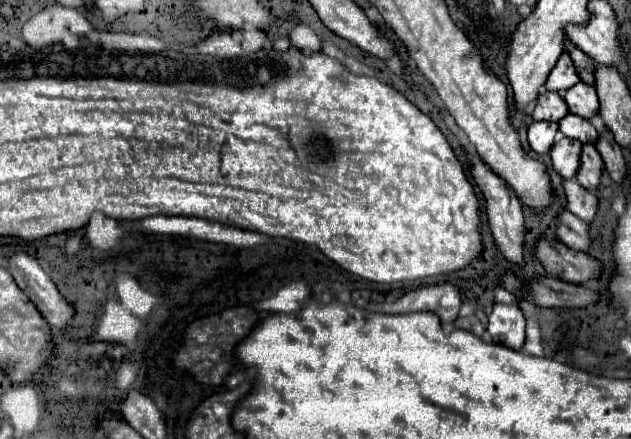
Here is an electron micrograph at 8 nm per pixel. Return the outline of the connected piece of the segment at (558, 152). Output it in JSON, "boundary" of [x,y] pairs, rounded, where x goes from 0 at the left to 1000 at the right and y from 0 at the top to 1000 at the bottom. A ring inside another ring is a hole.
{"boundary":[[[886,317],[876,335],[873,335],[873,367],[876,367],[876,385],[889,399],[889,403],[902,403],[908,408],[914,385],[918,385],[918,349],[921,349],[921,321],[914,317]]]}

